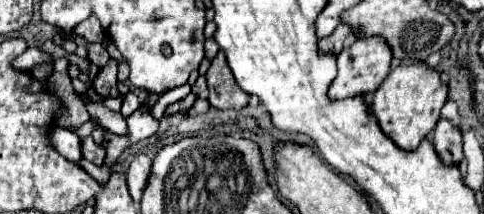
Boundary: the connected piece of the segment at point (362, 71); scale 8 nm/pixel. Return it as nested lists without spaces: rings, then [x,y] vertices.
[[[360,37],[350,47],[346,47],[338,55],[338,75],[330,85],[328,95],[332,99],[344,99],[352,95],[368,95],[378,89],[378,85],[384,81],[384,77],[390,73],[390,61],[392,51],[384,37]]]

